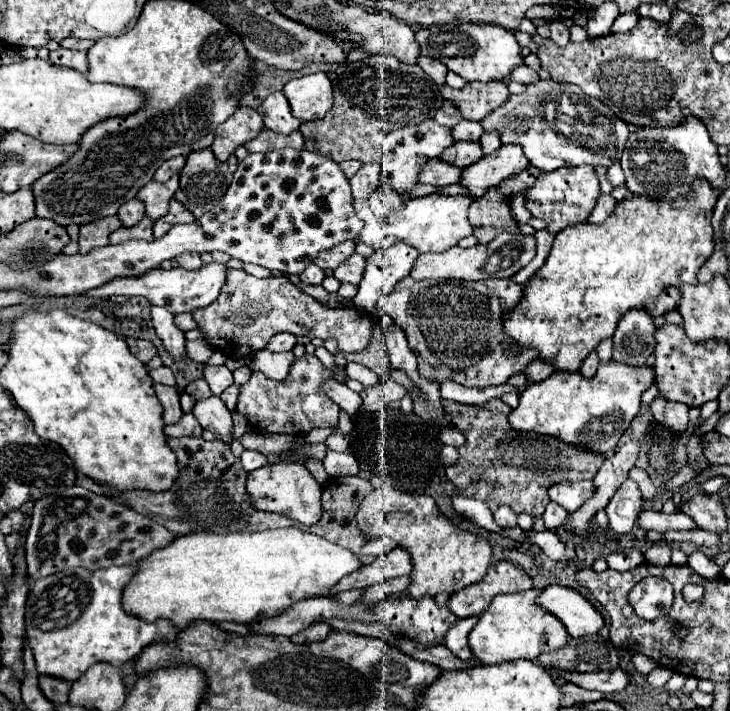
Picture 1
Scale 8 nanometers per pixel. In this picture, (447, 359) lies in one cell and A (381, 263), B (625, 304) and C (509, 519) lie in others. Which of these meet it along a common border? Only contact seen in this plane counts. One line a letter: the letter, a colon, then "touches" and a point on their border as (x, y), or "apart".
A: touches (392, 290)
B: touches (507, 333)
C: apart

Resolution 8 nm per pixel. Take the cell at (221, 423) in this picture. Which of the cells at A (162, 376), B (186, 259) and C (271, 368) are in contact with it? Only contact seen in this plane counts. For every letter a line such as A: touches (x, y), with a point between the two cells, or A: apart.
A: apart
B: apart
C: apart

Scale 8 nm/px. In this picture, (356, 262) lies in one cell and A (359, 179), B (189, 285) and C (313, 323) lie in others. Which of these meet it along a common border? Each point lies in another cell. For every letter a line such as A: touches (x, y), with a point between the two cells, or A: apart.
A: apart
B: apart
C: apart

